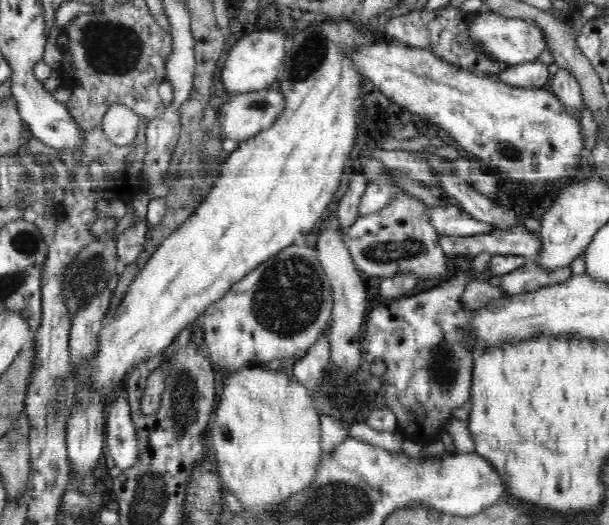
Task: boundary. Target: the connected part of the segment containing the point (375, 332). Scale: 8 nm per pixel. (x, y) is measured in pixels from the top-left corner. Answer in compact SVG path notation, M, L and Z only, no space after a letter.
M492 255L487 269L483 272L483 278L478 271L468 272L455 269L453 276L446 283L438 283L436 287L430 288L430 294L414 294L400 297L398 300L387 301L369 309L366 319L366 331L361 336L361 358L366 364L382 360L386 364L386 372L381 376L381 393L385 400L385 406L390 409L397 418L398 424L395 432L405 440L412 440L423 447L439 440L442 426L448 418L453 417L452 410L466 407L470 400L470 390L473 378L473 366L476 360L469 352L469 346L463 342L461 334L463 326L474 309L467 309L461 306L462 294L468 282L472 280L484 281L492 276L508 274L524 267L529 262L528 257L518 255Z

